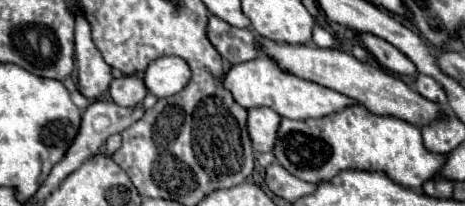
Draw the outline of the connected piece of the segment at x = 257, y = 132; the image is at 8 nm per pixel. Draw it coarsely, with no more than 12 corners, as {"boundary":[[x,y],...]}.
{"boundary":[[268,107],[248,111],[254,151],[272,151],[282,117]]}

